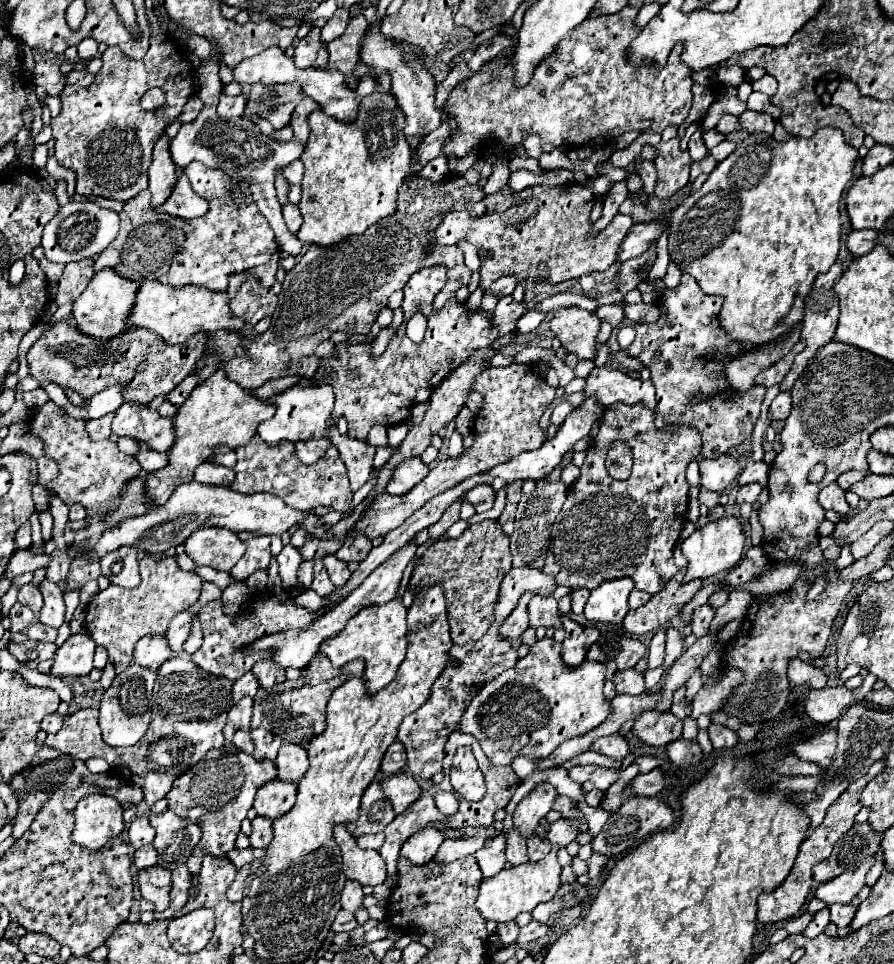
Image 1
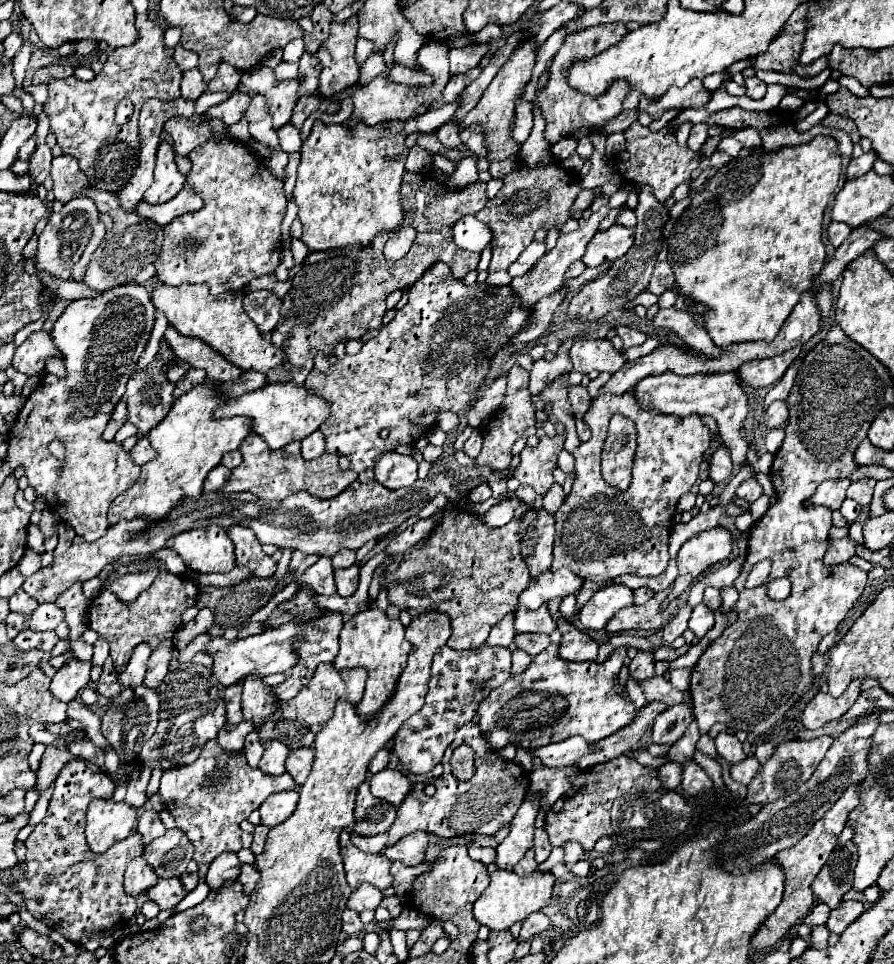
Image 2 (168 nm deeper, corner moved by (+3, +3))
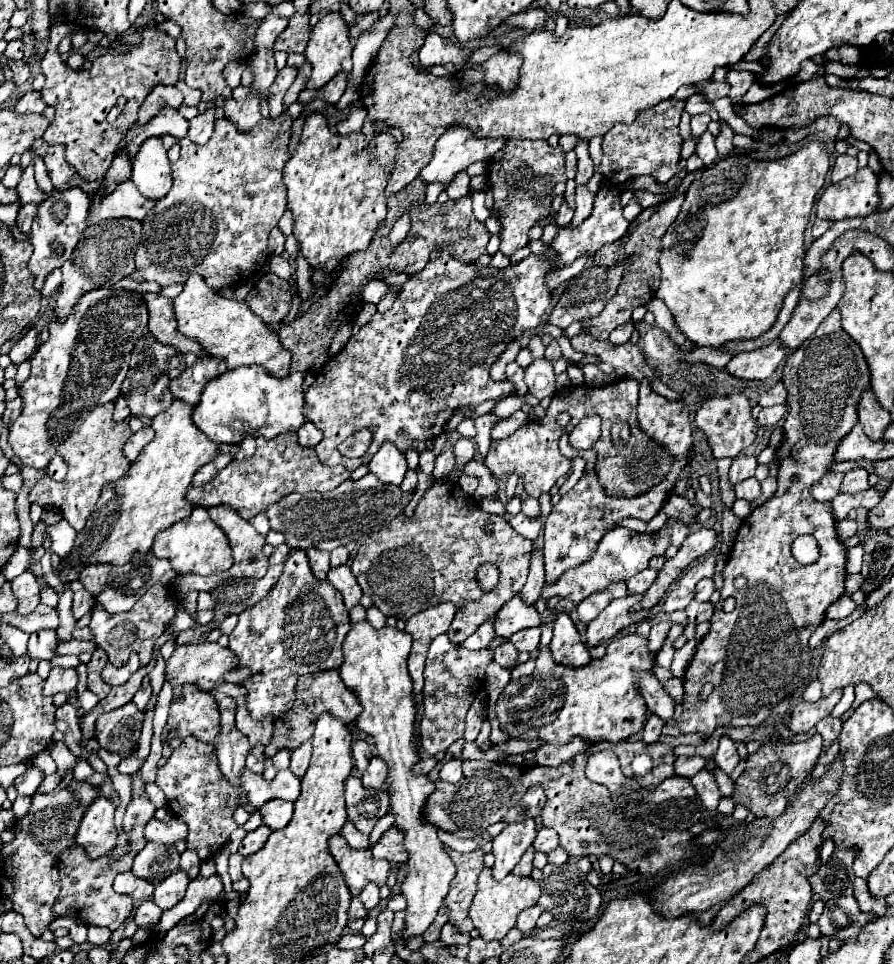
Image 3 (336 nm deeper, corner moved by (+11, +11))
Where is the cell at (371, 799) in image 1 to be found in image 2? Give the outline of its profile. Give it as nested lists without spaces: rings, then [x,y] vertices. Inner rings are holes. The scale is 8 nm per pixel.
[[[362,783],[356,793],[356,827],[362,837],[386,833],[396,819],[396,807],[370,793],[368,783]]]

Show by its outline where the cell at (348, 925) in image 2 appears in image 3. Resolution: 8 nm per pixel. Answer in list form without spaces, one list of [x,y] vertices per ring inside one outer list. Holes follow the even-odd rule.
[[[352,897],[352,903],[348,907],[348,921],[352,919],[362,919],[368,915],[368,909],[364,909],[364,905],[360,905],[358,897]]]

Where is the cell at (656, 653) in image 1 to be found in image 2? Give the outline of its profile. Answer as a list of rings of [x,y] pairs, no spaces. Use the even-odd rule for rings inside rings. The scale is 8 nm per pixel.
[[[684,603],[684,605],[678,609],[678,613],[674,615],[674,619],[664,627],[664,635],[662,635],[662,639],[664,639],[664,645],[666,645],[666,647],[670,647],[672,641],[674,641],[676,637],[680,637],[680,635],[688,629],[690,613],[692,613],[692,607],[690,607],[688,603]]]

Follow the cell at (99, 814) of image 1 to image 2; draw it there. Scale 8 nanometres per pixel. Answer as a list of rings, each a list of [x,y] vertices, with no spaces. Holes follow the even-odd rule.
[[[94,799],[86,815],[86,839],[94,853],[106,853],[136,827],[138,811],[128,803]]]

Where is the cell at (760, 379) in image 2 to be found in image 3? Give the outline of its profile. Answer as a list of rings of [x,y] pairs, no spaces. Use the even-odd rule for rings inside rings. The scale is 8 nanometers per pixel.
[[[776,341],[776,343],[770,343],[768,347],[760,347],[750,353],[734,355],[730,359],[730,363],[726,365],[726,371],[740,379],[764,381],[776,371],[776,367],[786,357],[786,353],[788,353],[788,347],[780,345],[780,341]]]

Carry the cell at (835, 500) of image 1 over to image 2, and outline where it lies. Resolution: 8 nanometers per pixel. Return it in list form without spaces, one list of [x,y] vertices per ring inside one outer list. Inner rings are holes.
[[[850,479],[824,481],[824,483],[816,489],[816,493],[814,493],[814,497],[812,497],[812,503],[814,503],[814,505],[824,505],[824,507],[828,507],[828,509],[832,509],[832,511],[840,509],[840,507],[842,507],[842,501],[846,499],[846,489],[848,489],[850,483],[852,483]]]

